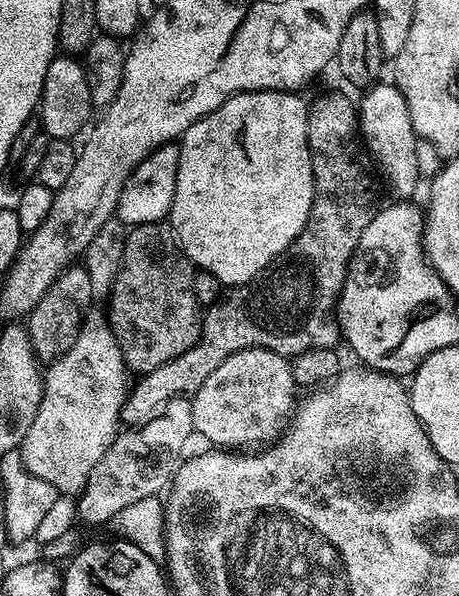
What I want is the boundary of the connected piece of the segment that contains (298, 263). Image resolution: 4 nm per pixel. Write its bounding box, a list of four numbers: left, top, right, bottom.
[121,94,381,427]

